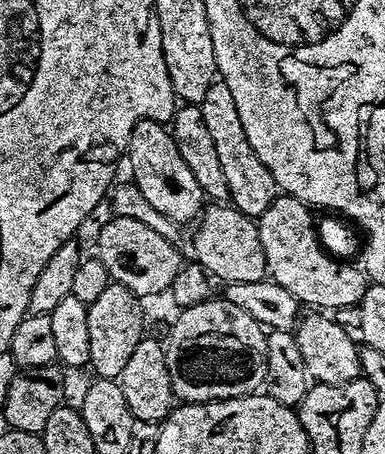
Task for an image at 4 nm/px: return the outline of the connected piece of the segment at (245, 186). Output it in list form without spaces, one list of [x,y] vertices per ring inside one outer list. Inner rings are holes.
[[[216,80],[207,87],[207,95],[203,95],[200,103],[203,111],[203,123],[207,132],[215,142],[215,151],[219,154],[219,163],[223,167],[223,176],[227,179],[229,201],[234,209],[251,218],[258,218],[271,207],[271,203],[279,196],[277,180],[267,171],[263,159],[255,155],[255,147],[251,147],[251,139],[247,139],[247,131],[243,131],[243,119],[239,119],[239,107],[235,107],[235,99],[231,96],[231,87],[223,80]]]

